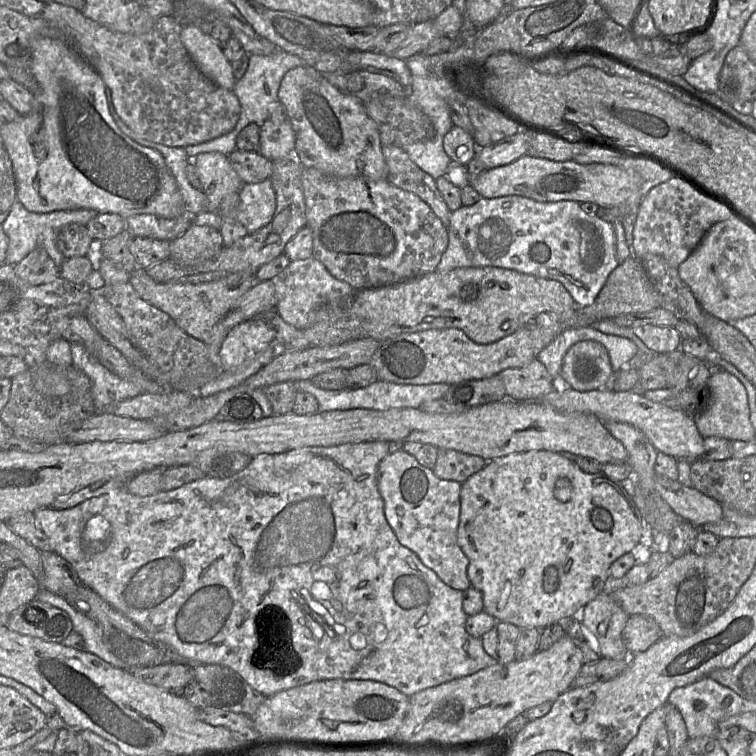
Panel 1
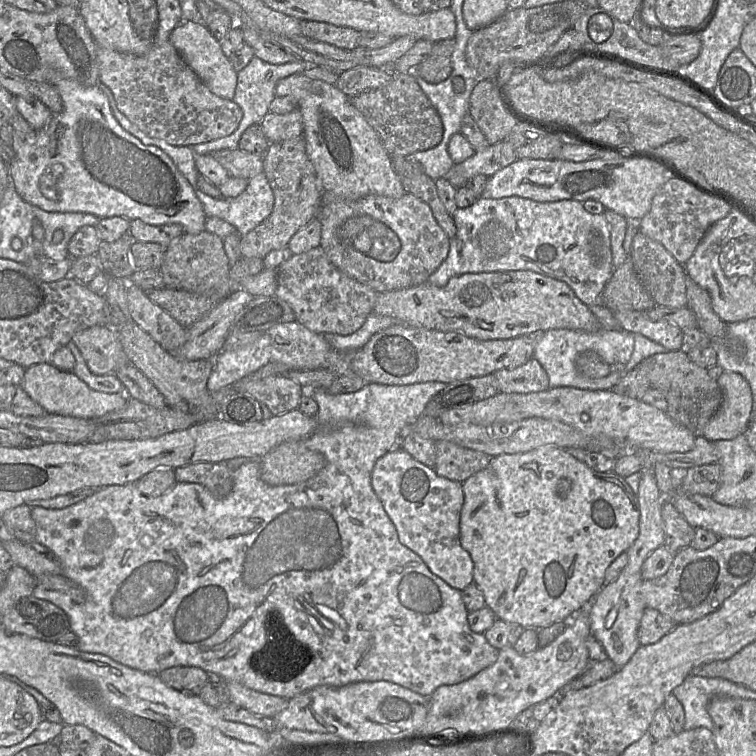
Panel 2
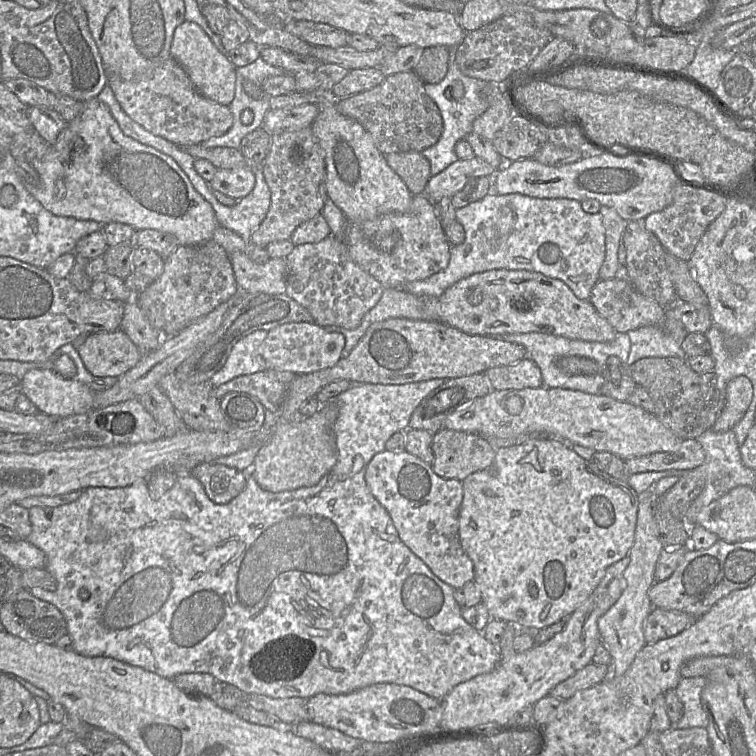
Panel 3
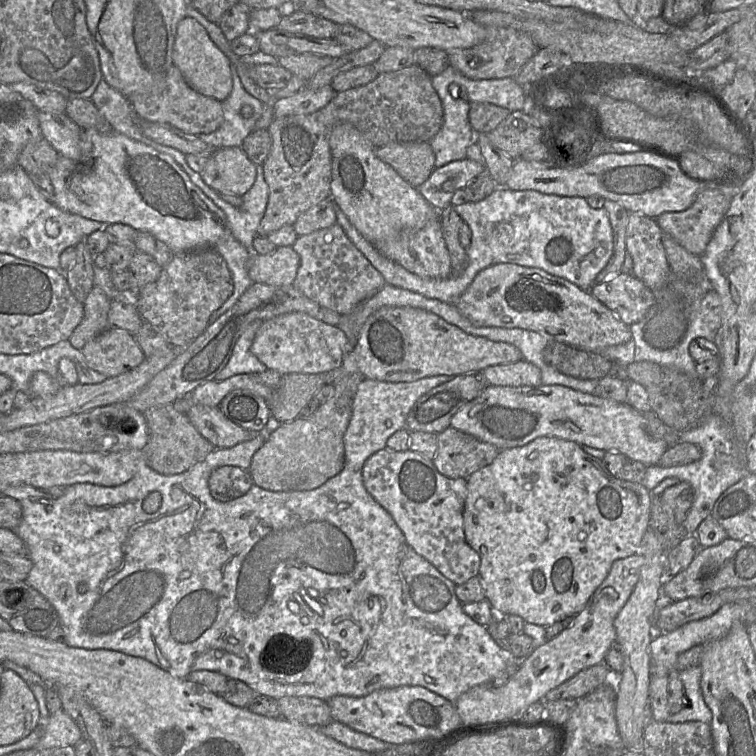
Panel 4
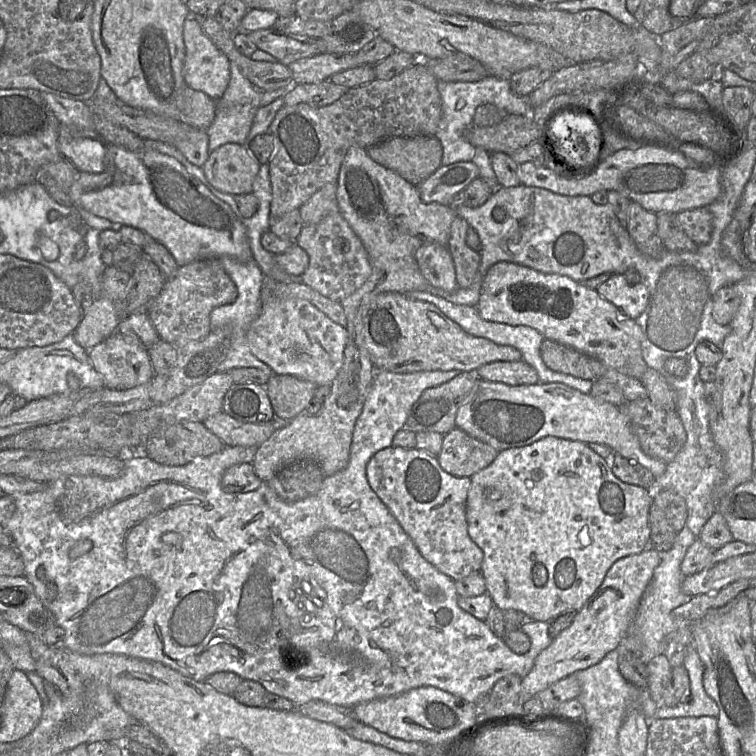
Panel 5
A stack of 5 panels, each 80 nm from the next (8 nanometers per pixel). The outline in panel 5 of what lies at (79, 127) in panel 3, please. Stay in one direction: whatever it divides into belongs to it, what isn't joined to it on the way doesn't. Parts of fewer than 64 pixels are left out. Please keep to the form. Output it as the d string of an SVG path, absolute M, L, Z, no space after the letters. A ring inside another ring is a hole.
M114 145L107 146L106 168L101 173L80 172L68 191L73 206L106 218L116 226L131 226L163 244L177 264L183 266L204 258L230 256L241 262L252 259L246 228L231 207L214 196L176 159L153 149L132 152Z

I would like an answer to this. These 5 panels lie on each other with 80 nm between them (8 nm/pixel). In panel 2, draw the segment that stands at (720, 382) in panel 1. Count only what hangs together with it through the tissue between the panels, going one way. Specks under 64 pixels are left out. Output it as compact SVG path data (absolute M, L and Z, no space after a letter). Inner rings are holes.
M724 371L717 380L722 403L703 430L709 441L732 440L746 432L752 410L752 391L738 373Z

